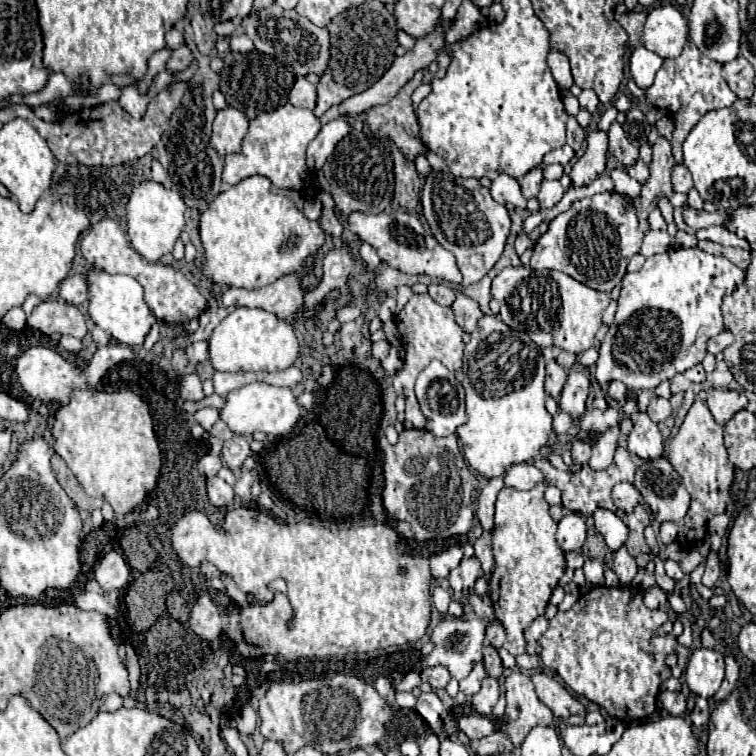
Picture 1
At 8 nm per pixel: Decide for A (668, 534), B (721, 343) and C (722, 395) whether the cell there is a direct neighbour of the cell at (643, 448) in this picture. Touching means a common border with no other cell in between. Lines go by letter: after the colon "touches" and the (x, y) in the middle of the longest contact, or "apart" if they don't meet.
A: apart
B: apart
C: apart

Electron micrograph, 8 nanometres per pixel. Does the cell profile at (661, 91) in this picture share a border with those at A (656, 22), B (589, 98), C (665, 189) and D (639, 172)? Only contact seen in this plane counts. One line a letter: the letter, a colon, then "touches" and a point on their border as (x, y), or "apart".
A: touches (679, 53)
B: apart
C: touches (671, 152)
D: apart

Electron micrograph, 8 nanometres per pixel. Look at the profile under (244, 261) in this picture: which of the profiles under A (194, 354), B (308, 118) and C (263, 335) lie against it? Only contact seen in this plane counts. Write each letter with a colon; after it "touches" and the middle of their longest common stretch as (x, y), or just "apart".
A: apart
B: touches (270, 181)
C: apart

